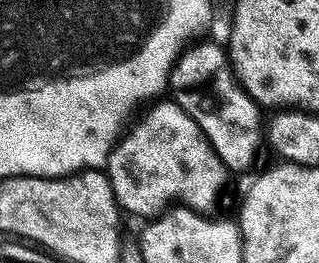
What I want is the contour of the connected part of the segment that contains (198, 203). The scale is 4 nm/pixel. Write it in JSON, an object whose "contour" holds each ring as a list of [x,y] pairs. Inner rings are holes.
{"contour":[[[156,101],[152,105],[156,106],[120,137],[107,157],[105,173],[111,181],[115,201],[126,213],[128,210],[140,214],[143,220],[154,220],[176,204],[189,210],[211,212],[227,186],[228,166],[193,116],[186,114],[178,101],[163,101]]]}

